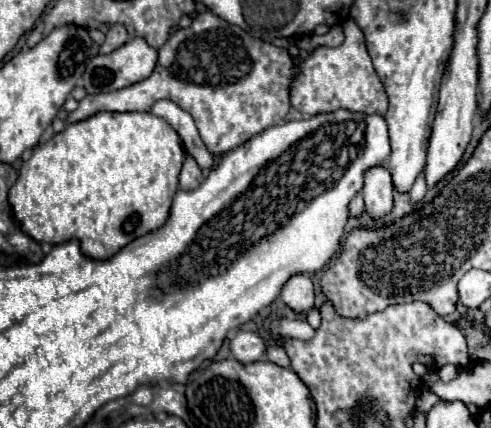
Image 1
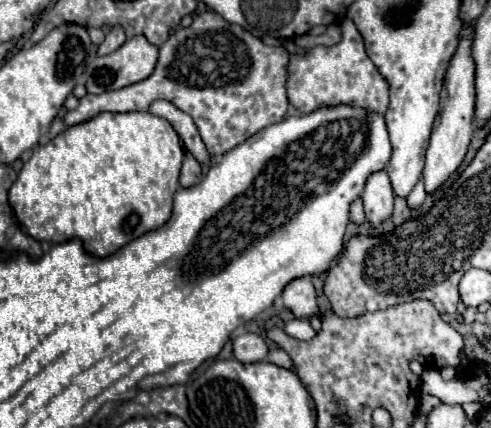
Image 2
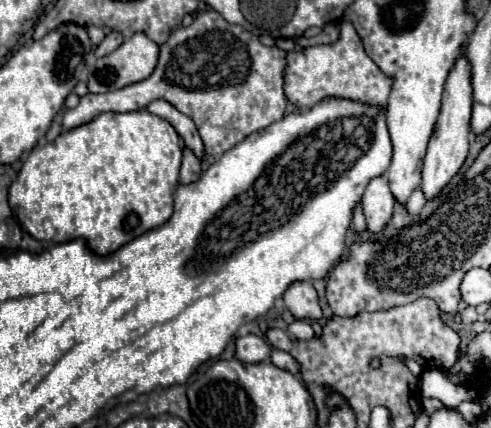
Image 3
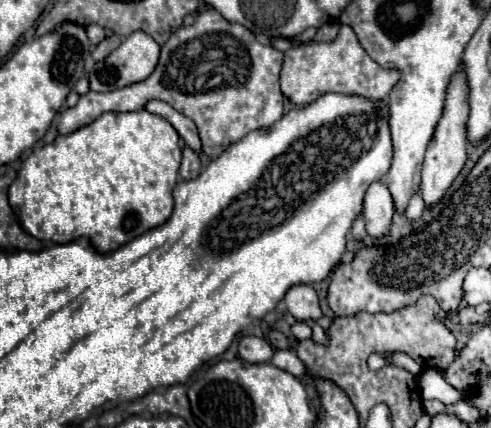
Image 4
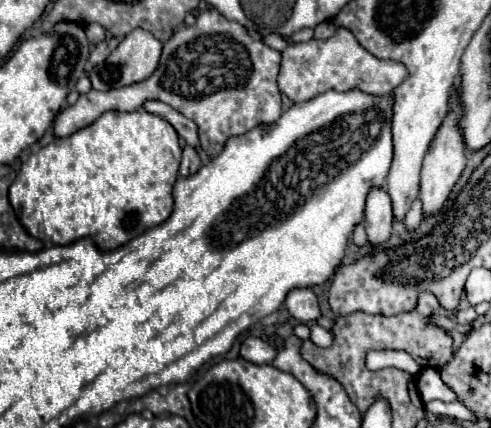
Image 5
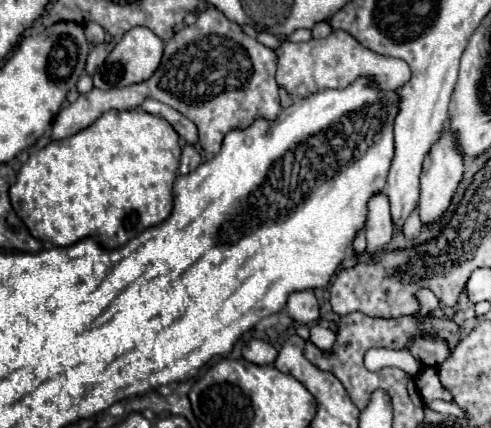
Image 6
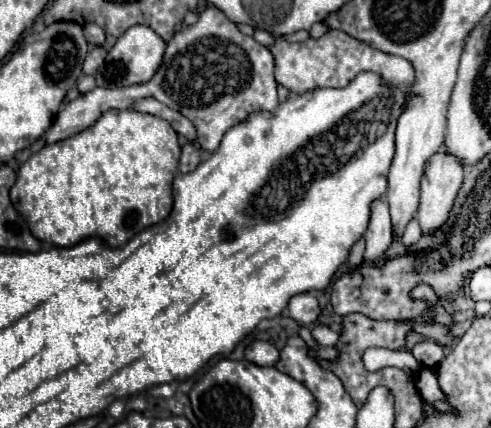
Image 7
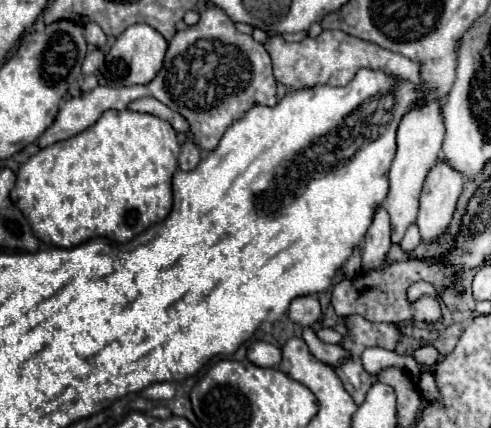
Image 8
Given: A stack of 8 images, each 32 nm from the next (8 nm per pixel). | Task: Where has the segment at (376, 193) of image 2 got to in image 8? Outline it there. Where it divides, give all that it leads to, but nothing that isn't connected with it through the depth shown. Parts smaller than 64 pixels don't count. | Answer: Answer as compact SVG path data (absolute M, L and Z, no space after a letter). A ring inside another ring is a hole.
M378 208L372 226L366 232L362 248L362 270L382 268L390 250L390 216L386 208Z

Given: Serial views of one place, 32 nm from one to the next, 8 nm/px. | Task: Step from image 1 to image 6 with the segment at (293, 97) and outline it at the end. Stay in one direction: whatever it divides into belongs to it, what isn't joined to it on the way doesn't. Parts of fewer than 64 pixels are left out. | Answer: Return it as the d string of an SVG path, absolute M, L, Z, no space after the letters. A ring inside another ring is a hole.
M334 30L326 38L320 40L312 38L308 42L298 42L298 44L280 40L280 46L274 48L274 52L278 58L276 82L292 98L304 98L312 92L320 92L326 88L346 88L358 76L374 76L378 86L382 86L382 90L396 90L404 86L412 76L404 60L392 56L380 56L370 48L364 48L354 36L350 36L344 30Z

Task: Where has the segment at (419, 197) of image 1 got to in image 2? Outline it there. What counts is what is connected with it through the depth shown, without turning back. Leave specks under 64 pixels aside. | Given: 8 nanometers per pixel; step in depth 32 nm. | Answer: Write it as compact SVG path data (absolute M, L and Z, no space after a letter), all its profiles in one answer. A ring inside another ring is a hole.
M418 182L418 184L414 186L414 190L410 192L410 196L406 198L406 202L408 202L408 208L410 208L410 210L418 210L418 208L424 204L424 198L426 198L424 184L422 184L422 182Z

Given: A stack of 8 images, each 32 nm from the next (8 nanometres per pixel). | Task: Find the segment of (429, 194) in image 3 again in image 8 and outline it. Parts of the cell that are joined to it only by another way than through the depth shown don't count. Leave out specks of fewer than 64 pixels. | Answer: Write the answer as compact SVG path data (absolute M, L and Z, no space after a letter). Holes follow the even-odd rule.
M442 160L432 168L422 188L420 212L416 220L422 242L428 244L446 240L462 188L464 178L460 172L452 170Z

